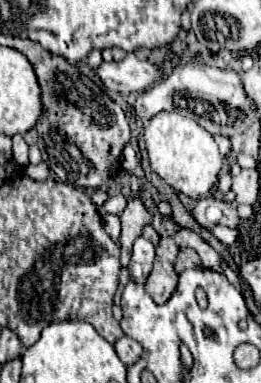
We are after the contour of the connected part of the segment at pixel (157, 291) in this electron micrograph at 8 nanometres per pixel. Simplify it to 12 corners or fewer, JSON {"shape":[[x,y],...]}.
{"shape":[[162,238],[146,292],[164,304],[176,290],[178,246]]}

